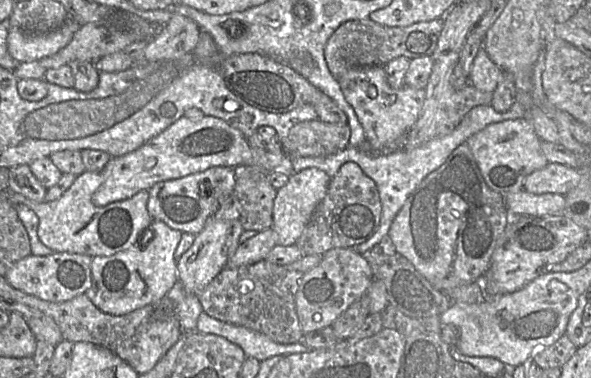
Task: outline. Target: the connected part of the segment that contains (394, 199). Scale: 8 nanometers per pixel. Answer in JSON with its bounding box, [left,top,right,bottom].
[290,100,529,255]

